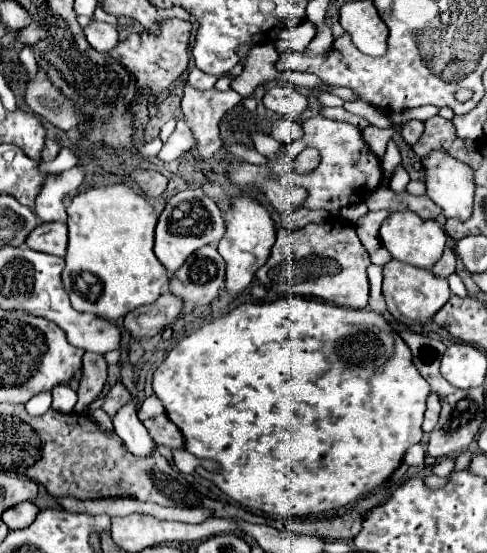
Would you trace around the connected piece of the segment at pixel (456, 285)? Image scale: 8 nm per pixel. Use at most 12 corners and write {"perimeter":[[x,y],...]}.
{"perimeter":[[457,274],[447,278],[452,295],[464,298],[466,287]]}

